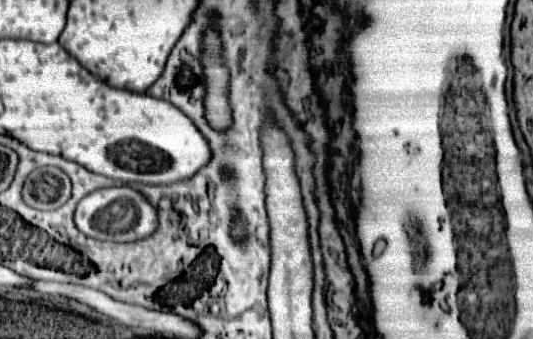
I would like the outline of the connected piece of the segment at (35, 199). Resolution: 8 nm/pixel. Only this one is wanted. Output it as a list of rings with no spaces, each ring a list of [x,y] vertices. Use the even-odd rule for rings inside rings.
[[[40,167],[28,175],[22,199],[32,209],[52,211],[70,199],[70,179],[56,167]]]

